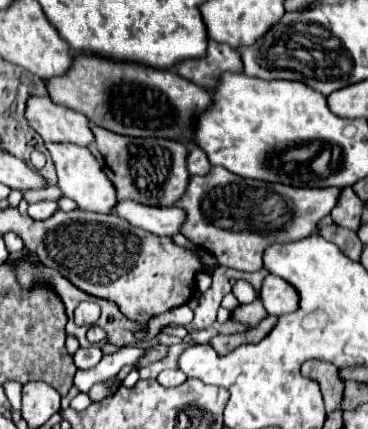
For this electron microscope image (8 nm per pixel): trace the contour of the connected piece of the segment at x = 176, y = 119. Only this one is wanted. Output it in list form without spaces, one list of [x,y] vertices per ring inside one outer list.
[[[74,54],[70,72],[64,76],[52,78],[46,82],[50,98],[66,108],[82,112],[90,122],[112,130],[122,136],[136,138],[170,138],[192,148],[194,140],[194,118],[212,106],[212,98],[200,86],[194,86],[190,80],[184,80],[174,70],[146,70],[146,66],[118,66],[118,62],[102,62],[102,58],[82,58]]]

